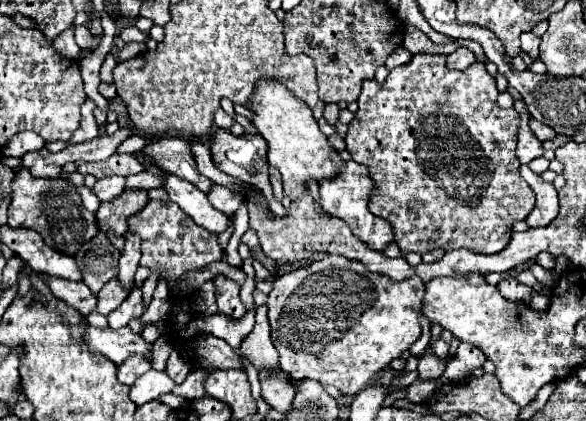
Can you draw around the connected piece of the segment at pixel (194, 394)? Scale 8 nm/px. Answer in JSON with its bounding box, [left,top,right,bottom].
[174,367,210,401]

